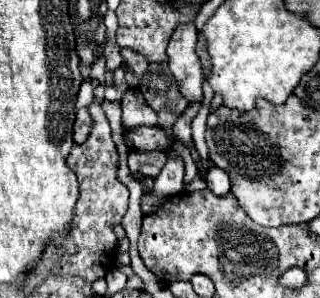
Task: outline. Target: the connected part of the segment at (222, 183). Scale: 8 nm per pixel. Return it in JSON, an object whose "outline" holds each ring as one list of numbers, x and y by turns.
{"outline":[[210,167,208,175,206,175,206,183,208,183,208,189,214,195,228,195,230,187,232,187,230,179,228,179,228,173,220,171,218,167]]}

